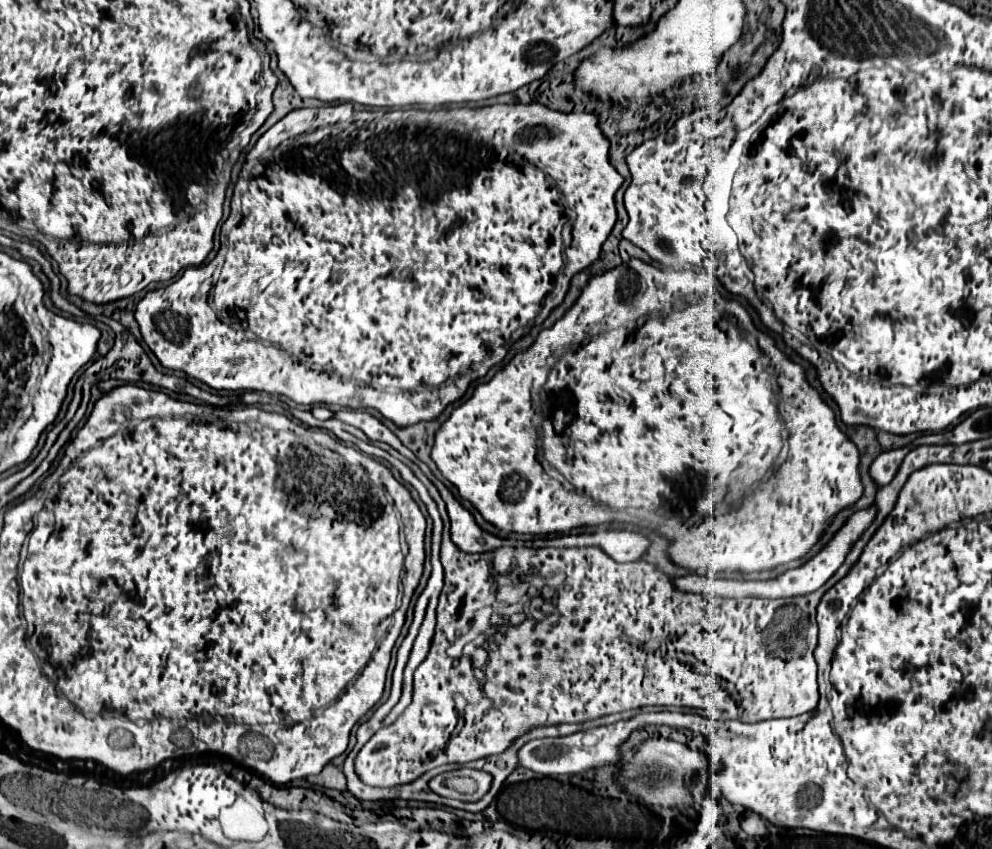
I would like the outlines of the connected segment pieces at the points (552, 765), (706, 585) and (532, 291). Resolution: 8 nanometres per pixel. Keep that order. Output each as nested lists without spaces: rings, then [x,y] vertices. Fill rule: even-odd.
[[[662,711],[654,713],[641,713],[635,715],[627,721],[617,721],[613,725],[605,725],[605,727],[597,727],[597,729],[587,729],[587,731],[579,731],[567,737],[555,737],[555,739],[533,739],[529,743],[525,743],[519,749],[519,767],[531,769],[535,773],[541,775],[573,775],[573,773],[581,773],[587,771],[591,767],[599,767],[599,765],[609,765],[615,763],[619,759],[617,747],[629,737],[629,733],[637,727],[643,725],[667,725],[674,728],[690,729],[695,733],[702,735],[702,722],[713,722],[698,714],[687,714],[680,712]]]
[[[871,506],[863,511],[855,511],[849,521],[843,525],[843,529],[835,535],[835,539],[813,559],[809,559],[803,567],[793,569],[777,577],[775,581],[727,581],[727,579],[705,579],[697,575],[689,577],[679,577],[673,581],[675,589],[683,593],[703,593],[703,595],[713,595],[713,597],[731,597],[731,599],[743,599],[743,597],[759,597],[759,599],[781,599],[781,597],[805,597],[813,591],[817,591],[821,585],[827,583],[827,579],[845,563],[847,553],[851,553],[853,545],[861,539],[861,535],[871,527],[871,523],[877,517],[877,507]]]
[[[339,103],[339,105],[329,105],[329,107],[321,107],[321,109],[295,109],[291,113],[287,113],[281,121],[277,121],[265,135],[259,137],[257,145],[247,153],[247,161],[245,161],[245,169],[247,169],[247,191],[241,195],[241,221],[237,227],[233,227],[231,231],[231,243],[229,243],[229,249],[225,253],[225,257],[217,257],[215,261],[211,261],[209,265],[205,267],[189,267],[185,269],[185,273],[171,285],[167,287],[159,287],[151,293],[147,293],[139,305],[137,305],[137,311],[135,311],[135,319],[139,323],[139,329],[141,329],[141,335],[143,335],[143,341],[147,343],[147,347],[155,353],[155,357],[159,359],[159,363],[165,367],[165,369],[171,369],[171,371],[183,371],[187,373],[189,377],[209,385],[211,389],[215,391],[241,391],[241,389],[249,389],[249,391],[265,391],[265,393],[271,393],[271,395],[285,395],[289,397],[291,401],[295,403],[303,403],[303,405],[313,405],[313,403],[333,403],[333,405],[341,405],[341,407],[347,407],[347,409],[367,409],[367,407],[373,407],[377,409],[385,419],[391,419],[397,427],[407,427],[407,425],[413,425],[417,421],[431,421],[433,417],[437,417],[449,403],[457,401],[463,397],[463,393],[467,391],[469,383],[483,377],[489,367],[493,363],[497,363],[499,359],[495,357],[495,349],[505,345],[509,339],[511,339],[511,333],[521,327],[521,325],[527,325],[543,307],[547,309],[555,309],[567,289],[569,289],[569,281],[575,273],[583,271],[585,267],[589,267],[597,257],[599,257],[599,251],[601,251],[601,245],[603,241],[607,239],[607,235],[611,233],[613,225],[615,225],[615,219],[617,219],[617,213],[615,213],[615,201],[613,201],[613,195],[615,191],[621,187],[623,183],[623,177],[613,169],[613,165],[609,163],[609,141],[603,137],[603,133],[599,131],[597,127],[597,117],[591,115],[591,113],[561,113],[561,111],[553,111],[541,103],[531,103],[531,105],[487,105],[487,107],[459,107],[459,109],[437,109],[437,111],[423,111],[423,109],[401,109],[401,111],[357,111],[351,103]],[[559,195],[561,195],[561,201],[565,203],[567,209],[573,209],[575,213],[575,219],[573,219],[573,241],[569,245],[565,245],[565,251],[561,247],[561,223],[563,223],[563,205],[559,201]]]

